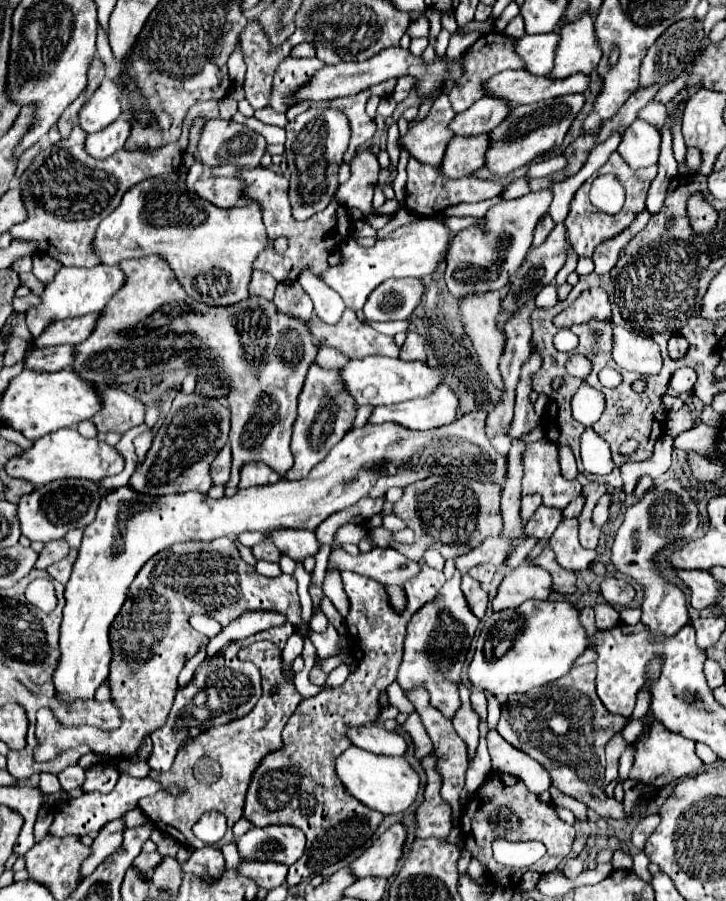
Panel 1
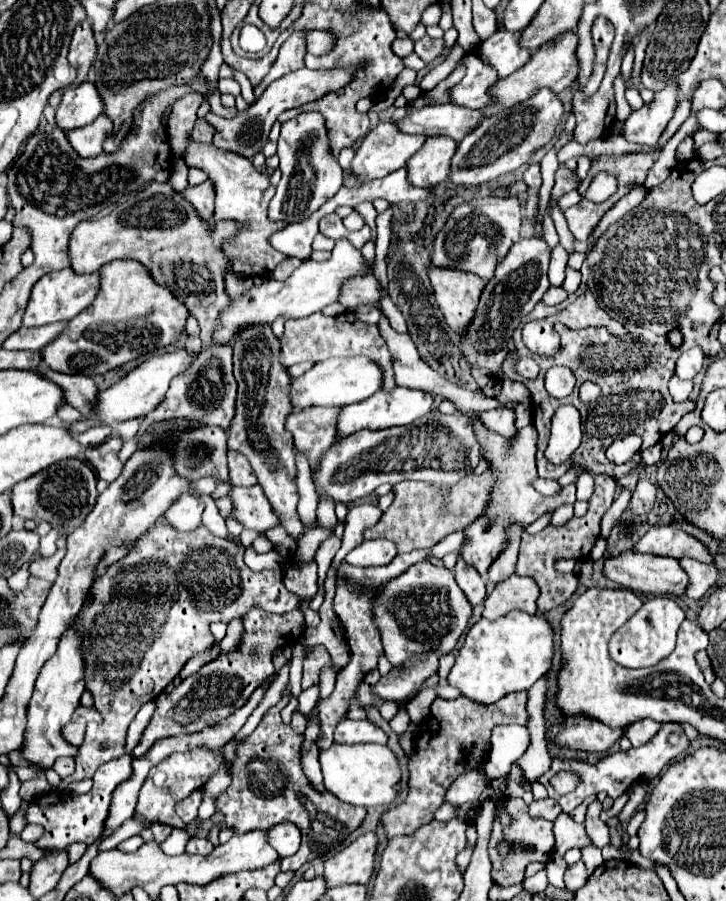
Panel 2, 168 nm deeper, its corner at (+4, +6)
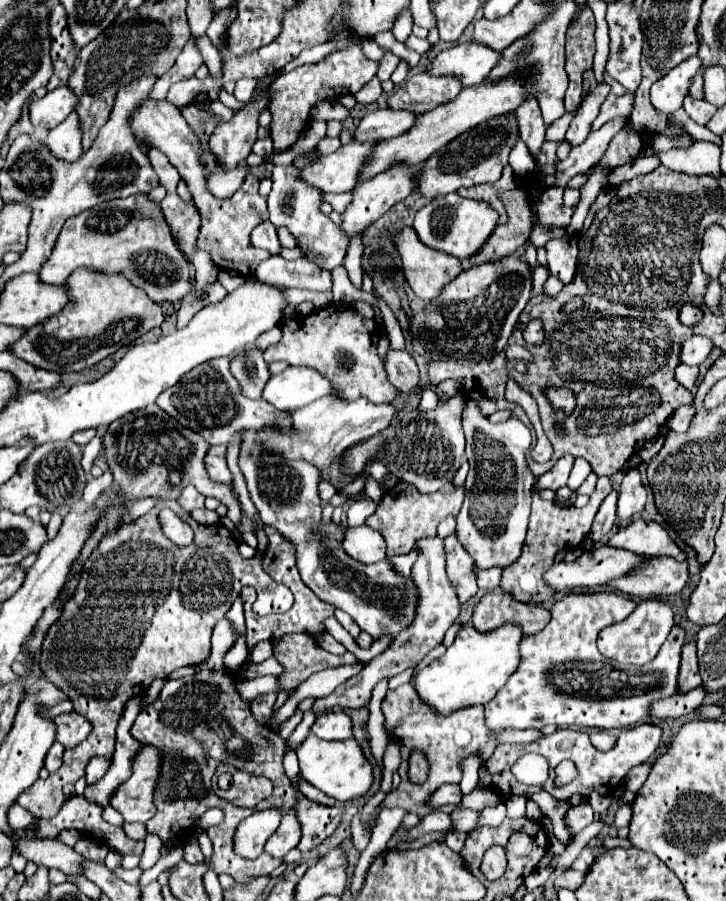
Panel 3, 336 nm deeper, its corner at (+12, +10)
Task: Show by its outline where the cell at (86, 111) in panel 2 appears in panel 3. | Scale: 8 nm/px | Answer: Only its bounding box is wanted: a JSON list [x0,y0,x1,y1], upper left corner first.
[29,84,77,130]

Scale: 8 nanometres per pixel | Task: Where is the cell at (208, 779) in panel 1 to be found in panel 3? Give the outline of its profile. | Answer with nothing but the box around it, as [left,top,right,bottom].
[111,746,161,822]

